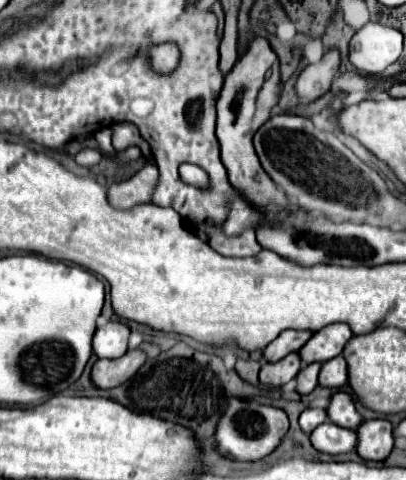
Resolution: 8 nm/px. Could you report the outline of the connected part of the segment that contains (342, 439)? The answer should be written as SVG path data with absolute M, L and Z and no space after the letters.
M329 421L311 433L311 443L321 453L329 453L329 455L349 453L355 451L357 447L357 433L351 429L337 427L335 423Z

